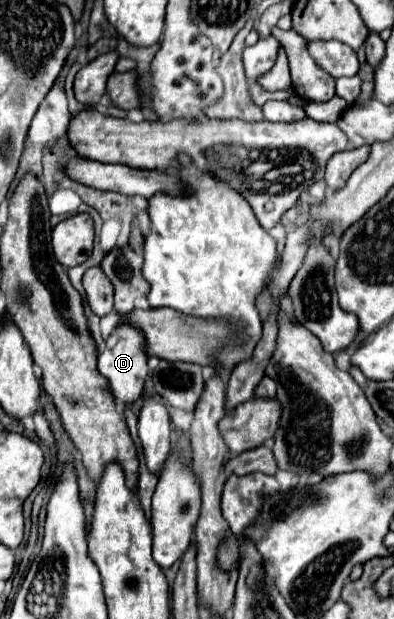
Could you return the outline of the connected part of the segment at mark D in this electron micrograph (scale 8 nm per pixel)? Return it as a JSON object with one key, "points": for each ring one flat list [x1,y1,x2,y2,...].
{"points":[[120,323,114,327,114,331,110,333,108,341,106,341,106,349,100,353,98,357,98,371,100,375,104,375,110,381,110,389,112,395,116,397,116,401,120,405,132,403,142,395,142,387,144,387,144,379,148,375,148,353,144,347,144,333,134,327,132,323]]}

